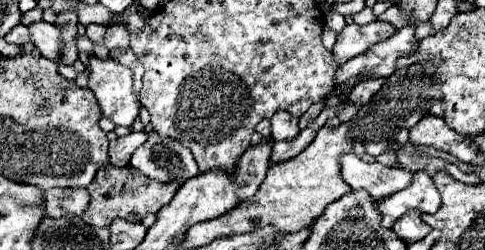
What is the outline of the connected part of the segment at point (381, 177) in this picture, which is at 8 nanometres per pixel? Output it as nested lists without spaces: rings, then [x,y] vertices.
[[[354,153],[342,155],[342,177],[356,191],[364,189],[374,201],[386,199],[402,189],[406,189],[414,173],[406,169],[388,167],[382,163],[364,163]]]

